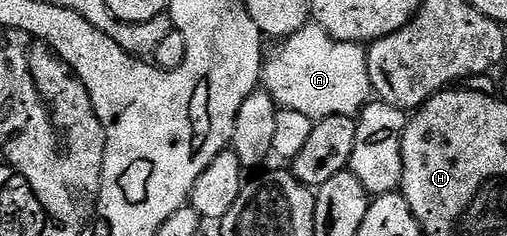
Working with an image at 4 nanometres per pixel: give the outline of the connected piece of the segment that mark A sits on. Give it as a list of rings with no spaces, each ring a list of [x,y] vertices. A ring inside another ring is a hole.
[[[308,25],[287,36],[275,52],[266,56],[261,76],[262,90],[275,98],[280,108],[297,109],[316,121],[325,117],[358,116],[373,92],[369,81],[367,47],[335,39],[318,25]]]

